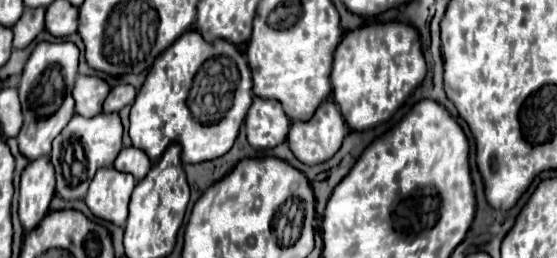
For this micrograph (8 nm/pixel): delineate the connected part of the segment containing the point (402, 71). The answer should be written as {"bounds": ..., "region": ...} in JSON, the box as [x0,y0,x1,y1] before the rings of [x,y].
{"bounds":[332,22,426,132],"region":[[[402,22],[370,24],[344,34],[342,42],[338,44],[334,54],[334,66],[332,66],[332,94],[334,94],[334,102],[342,110],[346,124],[352,130],[362,132],[374,128],[376,124],[386,122],[404,104],[408,94],[422,84],[424,76],[426,76],[426,60],[422,54],[420,36],[412,26]]]}

